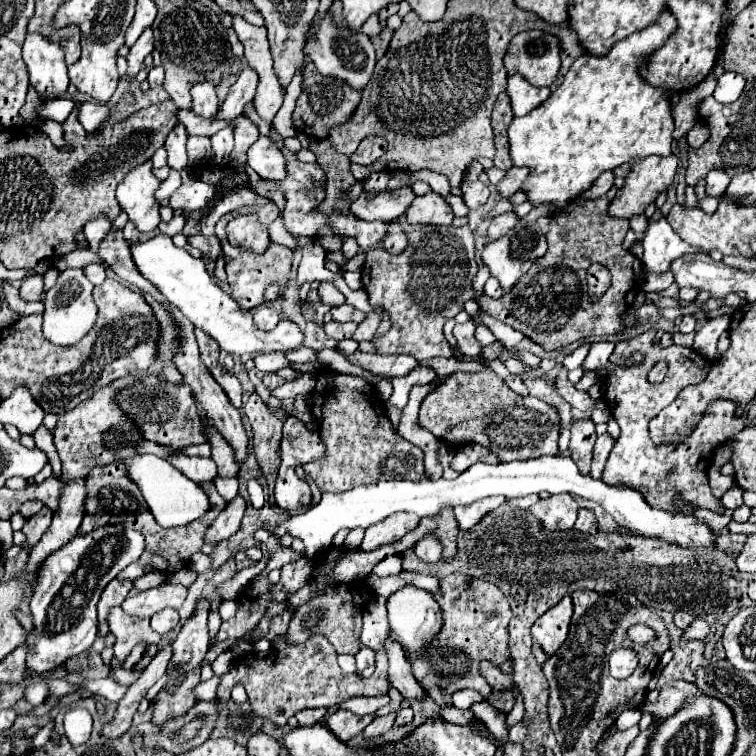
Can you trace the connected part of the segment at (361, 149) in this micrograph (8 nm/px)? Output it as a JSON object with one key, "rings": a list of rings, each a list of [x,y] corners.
{"rings":[[[366,137],[362,139],[362,143],[358,145],[356,153],[350,157],[352,163],[358,163],[358,165],[372,165],[380,155],[384,155],[386,151],[386,139],[380,139],[380,137]]]}

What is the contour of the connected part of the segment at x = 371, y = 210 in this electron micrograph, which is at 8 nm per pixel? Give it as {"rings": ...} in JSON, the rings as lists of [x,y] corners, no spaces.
{"rings":[[[410,187],[404,189],[384,189],[368,199],[368,193],[362,191],[360,197],[350,205],[350,211],[366,221],[394,221],[398,219],[414,199],[414,191]]]}

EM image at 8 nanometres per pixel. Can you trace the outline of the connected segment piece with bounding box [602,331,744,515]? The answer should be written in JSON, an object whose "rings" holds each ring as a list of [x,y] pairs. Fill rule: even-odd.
{"rings":[[[648,331],[630,341],[622,341],[616,345],[616,349],[610,357],[610,361],[616,365],[616,371],[608,379],[604,379],[604,401],[606,401],[612,417],[618,421],[622,435],[616,441],[610,457],[608,457],[608,463],[602,473],[602,481],[610,483],[614,487],[626,485],[626,487],[640,491],[646,497],[648,505],[652,505],[656,509],[692,515],[690,507],[694,507],[694,509],[702,507],[702,509],[710,509],[710,511],[722,515],[726,507],[722,505],[720,499],[716,499],[710,493],[710,487],[706,481],[706,471],[712,463],[714,449],[718,445],[722,445],[724,441],[732,439],[736,433],[740,433],[744,429],[744,421],[742,421],[742,417],[734,415],[734,411],[736,411],[734,403],[718,401],[718,403],[710,405],[702,423],[698,423],[698,427],[678,447],[672,447],[672,445],[656,447],[648,435],[650,419],[654,417],[654,413],[660,413],[666,405],[670,405],[670,401],[674,401],[676,395],[684,387],[702,381],[704,375],[710,371],[712,363],[688,347],[678,349],[676,355],[674,355],[674,345],[660,349],[658,345],[652,345],[652,337],[654,337],[654,331]],[[634,351],[642,351],[646,355],[644,363],[634,365],[634,367],[624,367],[624,361]],[[658,361],[668,363],[668,373],[662,383],[652,385],[652,383],[648,383],[646,375]],[[696,375],[702,375],[702,377],[696,379]],[[676,499],[690,503],[690,507],[676,507],[674,505]]]}

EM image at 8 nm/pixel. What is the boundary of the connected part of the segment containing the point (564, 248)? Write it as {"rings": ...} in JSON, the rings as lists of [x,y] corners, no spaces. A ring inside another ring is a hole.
{"rings":[[[606,195],[598,199],[578,197],[562,213],[552,215],[550,229],[546,233],[546,255],[520,277],[510,293],[504,293],[500,299],[482,295],[482,309],[498,321],[524,333],[544,351],[558,351],[570,343],[602,335],[620,335],[624,331],[622,315],[640,293],[644,267],[638,257],[622,247],[630,227],[628,221],[608,217],[608,205],[610,201]],[[592,263],[606,265],[612,275],[610,287],[598,301],[592,301],[588,295],[586,269]]]}

